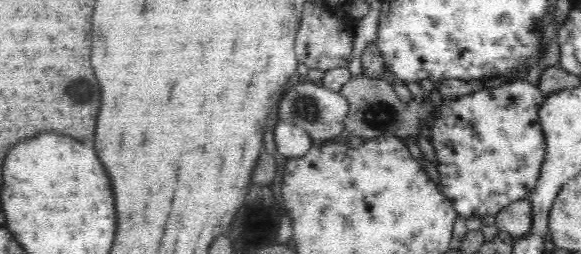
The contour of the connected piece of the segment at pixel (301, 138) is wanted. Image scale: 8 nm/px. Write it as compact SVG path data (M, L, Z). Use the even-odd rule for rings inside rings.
M278 121L274 128L277 152L290 159L301 157L314 145L311 136L299 126Z

